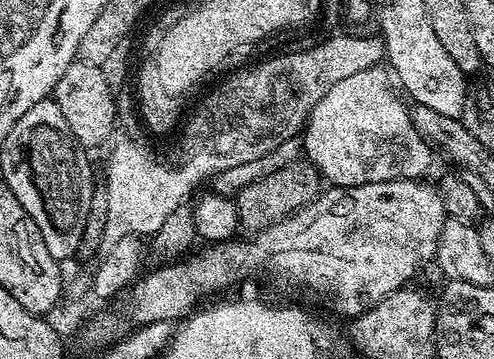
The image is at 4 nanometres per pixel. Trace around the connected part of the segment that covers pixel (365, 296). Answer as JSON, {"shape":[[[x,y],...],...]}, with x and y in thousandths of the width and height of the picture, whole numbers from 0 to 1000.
{"shape":[[[791,499],[723,521],[672,515],[650,529],[630,565],[609,574],[605,588],[547,627],[536,643],[508,660],[490,660],[494,666],[486,671],[478,666],[460,677],[431,677],[415,685],[415,699],[399,696],[362,727],[324,738],[318,755],[302,766],[285,763],[257,819],[261,827],[251,850],[251,872],[269,889],[273,914],[294,911],[312,894],[364,894],[387,877],[393,858],[423,827],[453,816],[443,811],[490,786],[500,766],[536,755],[543,766],[561,766],[571,786],[591,799],[626,799],[648,822],[666,822],[674,850],[692,875],[719,883],[765,850],[765,838],[789,827],[789,816],[828,797],[842,752],[856,733],[872,735],[881,724],[887,660],[895,660],[901,607],[899,546],[877,513],[872,521],[866,504]]]}

